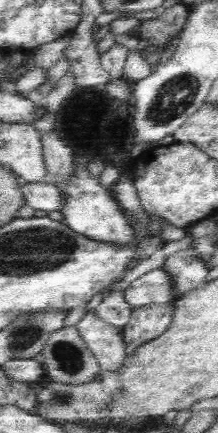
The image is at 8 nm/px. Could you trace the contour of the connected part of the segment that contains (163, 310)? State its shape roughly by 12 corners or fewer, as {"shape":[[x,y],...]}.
{"shape":[[172,302],[133,310],[120,328],[125,351],[160,336],[170,324]]}

